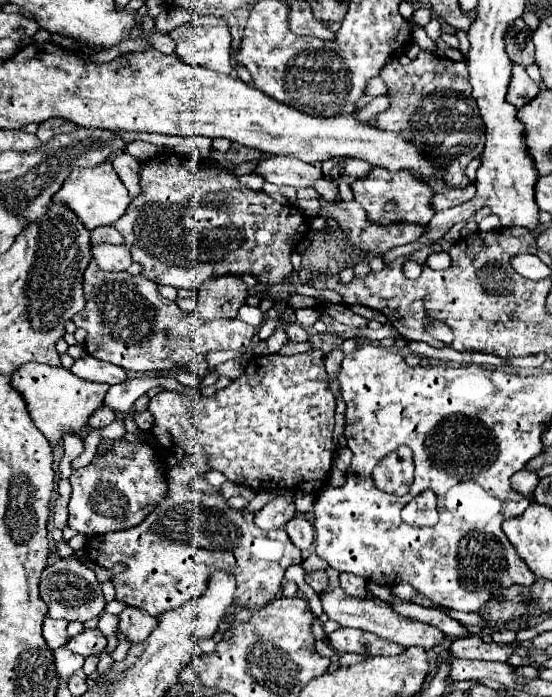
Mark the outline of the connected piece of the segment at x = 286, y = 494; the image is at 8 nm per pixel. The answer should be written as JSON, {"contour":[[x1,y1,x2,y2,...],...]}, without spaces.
{"contour":[[278,491,278,497,268,505,264,505,254,515,254,525,264,531,286,527,286,523,296,515,292,497,294,497,294,491]]}

